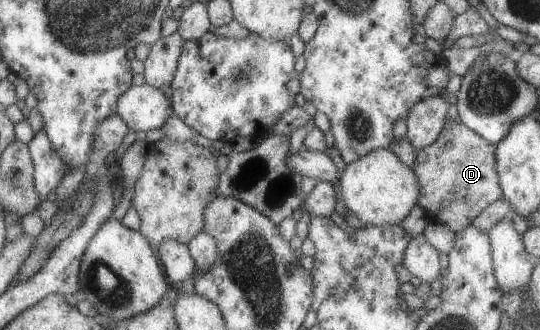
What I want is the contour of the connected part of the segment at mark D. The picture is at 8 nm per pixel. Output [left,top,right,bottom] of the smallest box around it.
[413,122,503,234]

